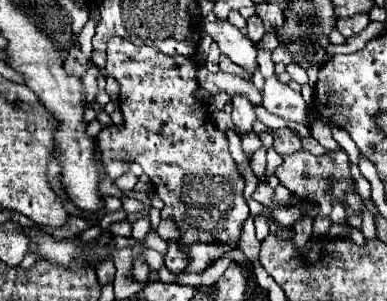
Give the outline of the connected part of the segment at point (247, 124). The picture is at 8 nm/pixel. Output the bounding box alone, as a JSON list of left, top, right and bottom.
[231,94,257,134]

